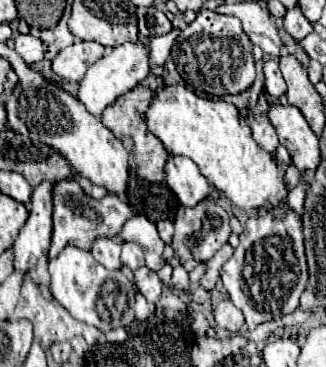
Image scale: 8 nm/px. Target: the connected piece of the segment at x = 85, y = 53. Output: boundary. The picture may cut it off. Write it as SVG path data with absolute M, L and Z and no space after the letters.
M76 41L52 59L52 71L66 81L80 81L90 65L104 55L104 47L96 41Z

